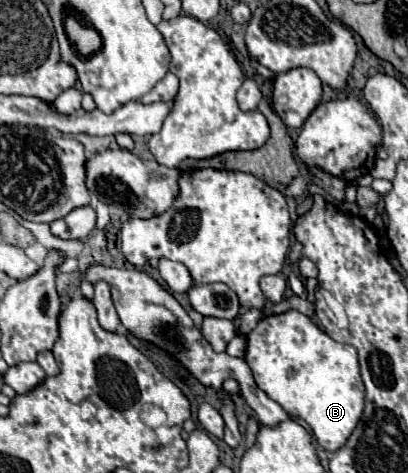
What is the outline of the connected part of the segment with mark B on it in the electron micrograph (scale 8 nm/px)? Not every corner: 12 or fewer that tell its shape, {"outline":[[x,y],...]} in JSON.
{"outline":[[307,315],[247,335],[257,387],[323,449],[361,419],[357,351]]}

